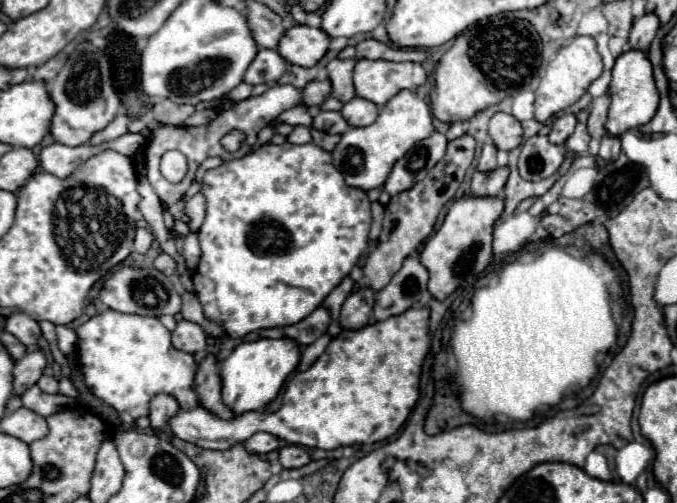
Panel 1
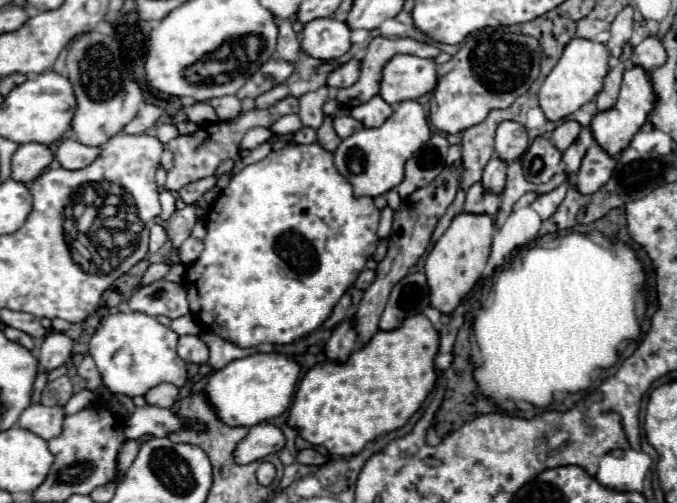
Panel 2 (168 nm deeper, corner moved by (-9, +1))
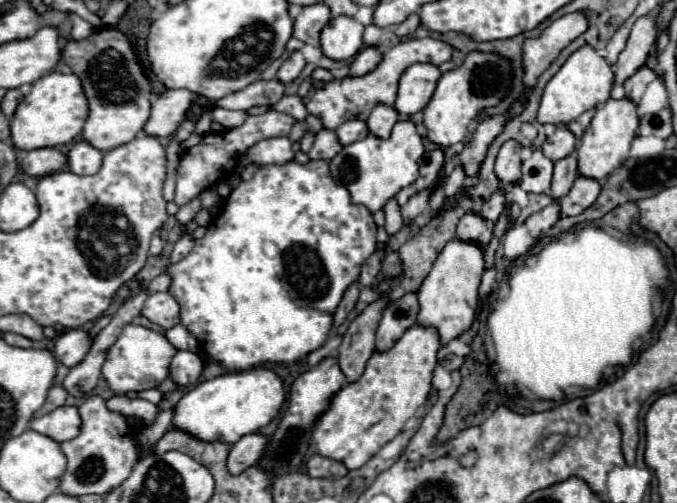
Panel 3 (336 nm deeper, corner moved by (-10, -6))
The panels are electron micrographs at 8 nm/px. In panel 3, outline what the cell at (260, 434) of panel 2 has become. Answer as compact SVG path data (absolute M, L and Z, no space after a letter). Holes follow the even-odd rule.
M260 434L242 436L236 444L232 444L228 454L228 472L240 474L246 468L258 462L258 454L262 454L262 446L266 446L266 438Z

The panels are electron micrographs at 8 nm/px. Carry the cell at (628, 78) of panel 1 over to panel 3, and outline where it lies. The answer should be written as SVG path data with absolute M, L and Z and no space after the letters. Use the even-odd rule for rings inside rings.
M628 98L622 100L608 100L604 106L596 108L590 128L582 136L582 146L576 150L578 154L578 174L594 180L602 180L610 176L626 158L630 150L630 142L634 140L638 130L636 118L636 104Z

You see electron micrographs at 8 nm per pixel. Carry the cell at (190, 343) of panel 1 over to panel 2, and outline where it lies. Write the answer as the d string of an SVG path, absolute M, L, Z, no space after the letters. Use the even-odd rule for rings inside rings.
M183 335L183 337L179 337L177 353L187 363L197 363L197 365L207 363L207 359L209 359L209 347L201 341L199 335Z

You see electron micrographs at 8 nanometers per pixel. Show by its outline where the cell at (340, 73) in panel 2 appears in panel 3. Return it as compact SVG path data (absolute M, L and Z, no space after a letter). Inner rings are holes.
M368 46L356 54L356 58L350 64L350 76L362 76L374 70L382 62L382 52L376 46Z

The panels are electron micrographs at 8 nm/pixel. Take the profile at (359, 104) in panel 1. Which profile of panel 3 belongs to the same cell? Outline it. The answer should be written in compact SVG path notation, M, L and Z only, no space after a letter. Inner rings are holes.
M378 104L370 118L368 118L368 128L370 128L370 134L378 136L378 138L390 138L390 132L394 128L394 124L400 120L400 114L392 108L392 106L386 106L386 104Z

